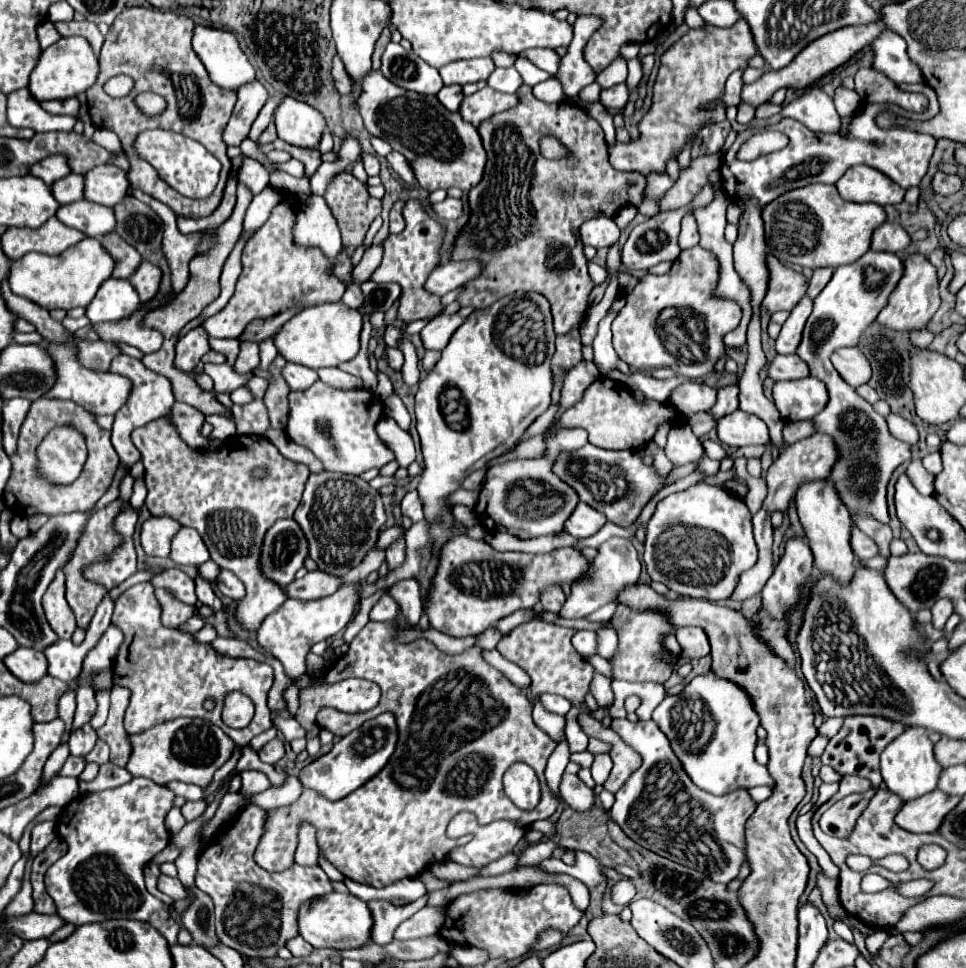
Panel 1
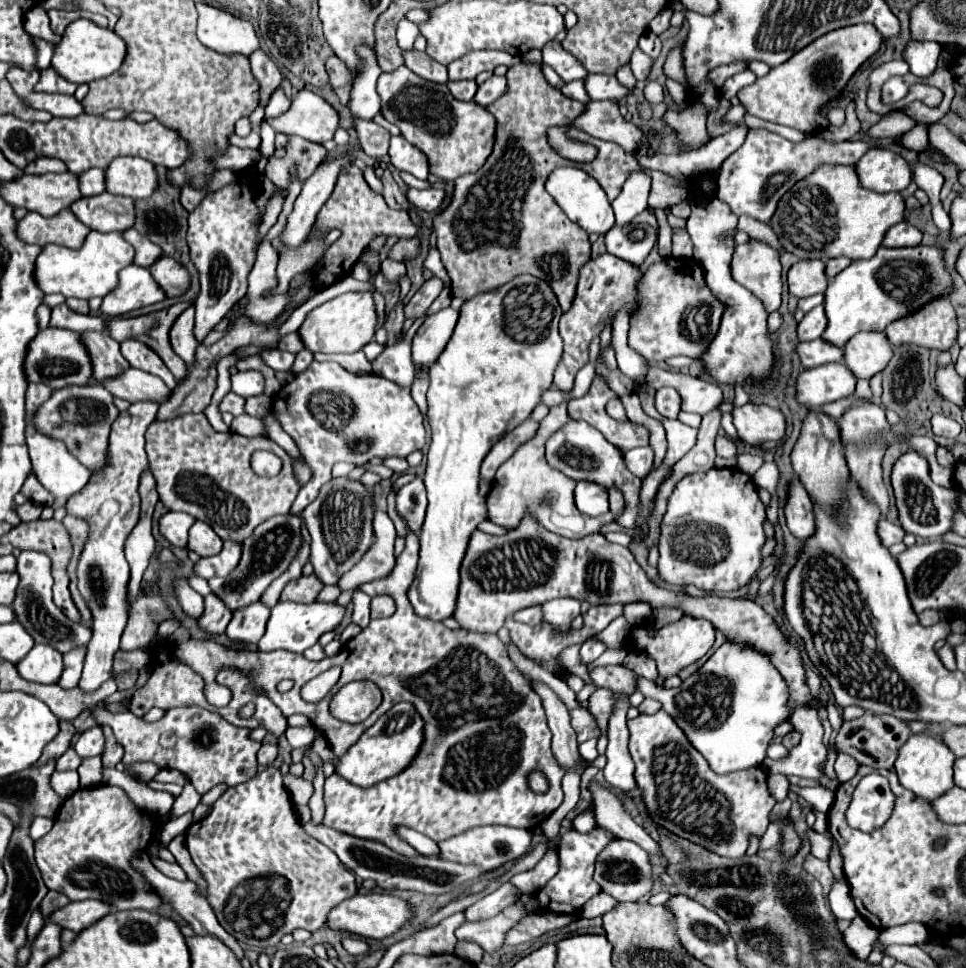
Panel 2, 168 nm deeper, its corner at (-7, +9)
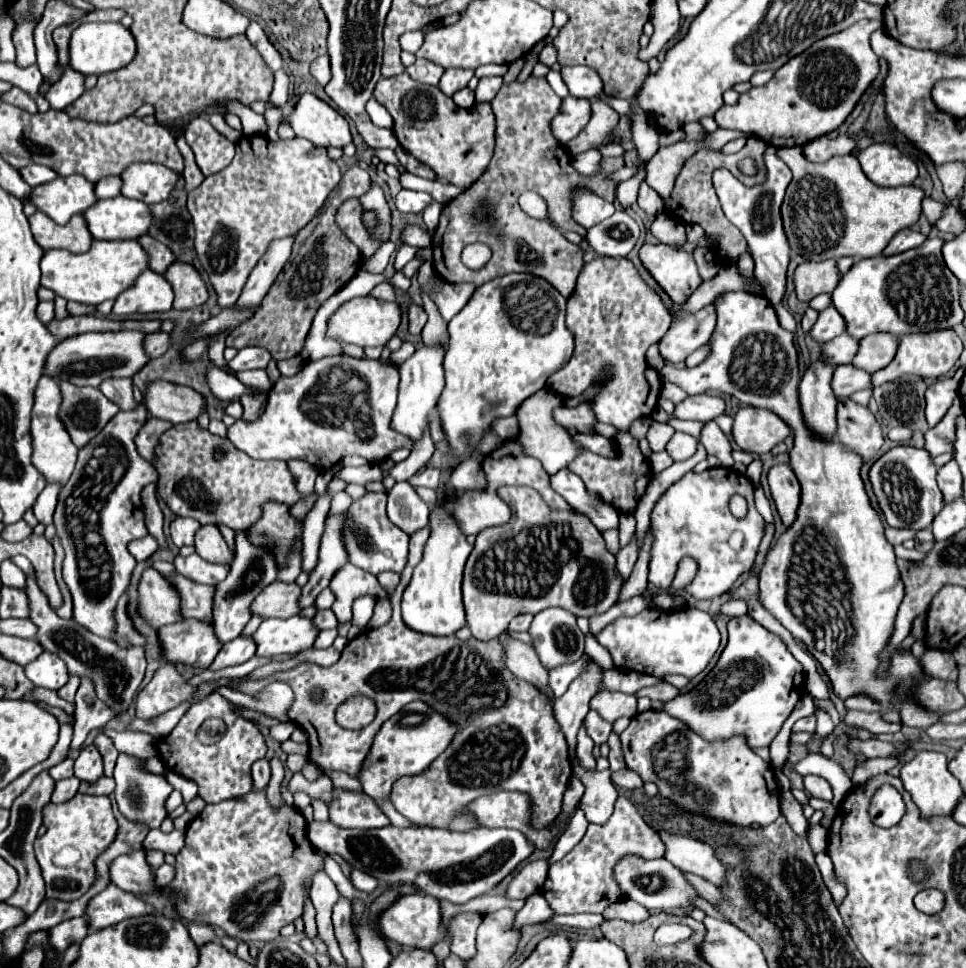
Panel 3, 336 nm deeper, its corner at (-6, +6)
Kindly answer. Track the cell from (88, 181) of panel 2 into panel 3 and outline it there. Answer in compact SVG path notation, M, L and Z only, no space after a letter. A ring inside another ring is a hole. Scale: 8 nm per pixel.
M105 176L105 180L99 180L95 184L97 198L113 198L121 190L121 178L119 176Z

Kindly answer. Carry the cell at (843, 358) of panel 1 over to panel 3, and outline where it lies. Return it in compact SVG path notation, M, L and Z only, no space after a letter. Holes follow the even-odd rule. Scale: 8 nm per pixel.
M869 334L859 340L857 356L853 358L853 366L873 374L885 368L897 352L897 336L893 334Z

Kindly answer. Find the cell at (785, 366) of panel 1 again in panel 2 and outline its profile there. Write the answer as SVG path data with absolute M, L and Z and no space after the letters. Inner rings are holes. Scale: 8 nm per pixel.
M814 339L810 343L800 343L796 347L796 351L798 351L804 367L820 367L820 365L844 359L844 349L838 347L838 345L832 345L824 339Z

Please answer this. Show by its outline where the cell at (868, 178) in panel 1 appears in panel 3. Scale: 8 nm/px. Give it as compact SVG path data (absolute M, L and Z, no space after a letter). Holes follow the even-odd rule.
M871 144L857 154L865 176L885 188L907 186L917 178L917 164L891 144Z

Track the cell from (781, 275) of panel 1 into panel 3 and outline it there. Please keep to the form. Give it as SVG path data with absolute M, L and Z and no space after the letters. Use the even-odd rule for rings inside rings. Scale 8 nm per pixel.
M823 260L823 262L803 262L797 266L793 274L793 284L797 298L801 302L809 302L821 292L833 292L839 282L837 262Z

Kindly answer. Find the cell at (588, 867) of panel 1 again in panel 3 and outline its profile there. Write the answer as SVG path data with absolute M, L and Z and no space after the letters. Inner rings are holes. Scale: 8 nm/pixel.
M623 856L617 862L617 868L613 868L613 880L617 880L617 886L621 892L625 892L627 900L635 900L641 906L645 906L649 912L669 912L673 908L687 910L689 898L695 896L695 890L683 880L681 870L675 868L667 860L645 860L641 856Z

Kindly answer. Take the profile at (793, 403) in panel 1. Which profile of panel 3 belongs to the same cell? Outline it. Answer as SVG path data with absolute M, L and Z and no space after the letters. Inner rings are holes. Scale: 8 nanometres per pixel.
M843 364L841 368L833 370L831 388L833 388L833 394L837 398L847 398L857 390L869 388L869 380L871 380L869 372L859 370L853 364Z

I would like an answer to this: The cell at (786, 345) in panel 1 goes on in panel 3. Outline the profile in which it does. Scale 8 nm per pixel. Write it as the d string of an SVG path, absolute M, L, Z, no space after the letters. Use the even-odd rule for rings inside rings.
M833 306L825 308L823 312L819 312L817 322L809 330L811 338L815 342L819 342L819 344L829 342L829 340L833 340L835 336L839 336L843 332L845 332L845 320L843 320L843 316Z

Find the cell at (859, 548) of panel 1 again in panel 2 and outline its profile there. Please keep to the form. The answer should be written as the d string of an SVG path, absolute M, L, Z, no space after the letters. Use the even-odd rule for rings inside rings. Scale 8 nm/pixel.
M882 519L880 525L878 525L878 535L880 535L880 539L882 539L882 545L890 547L890 545L894 545L894 543L900 543L902 537L906 535L906 531L904 531L900 525L894 525L894 523Z

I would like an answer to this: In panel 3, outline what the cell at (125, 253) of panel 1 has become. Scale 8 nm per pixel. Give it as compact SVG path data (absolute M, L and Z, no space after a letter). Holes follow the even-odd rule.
M149 234L137 238L137 242L145 248L145 252L147 252L147 256L149 256L149 268L151 268L153 272L163 274L163 272L167 270L167 266L169 266L171 262L175 262L173 252L171 252L165 244L161 244L161 242L157 242L155 238L151 238Z

